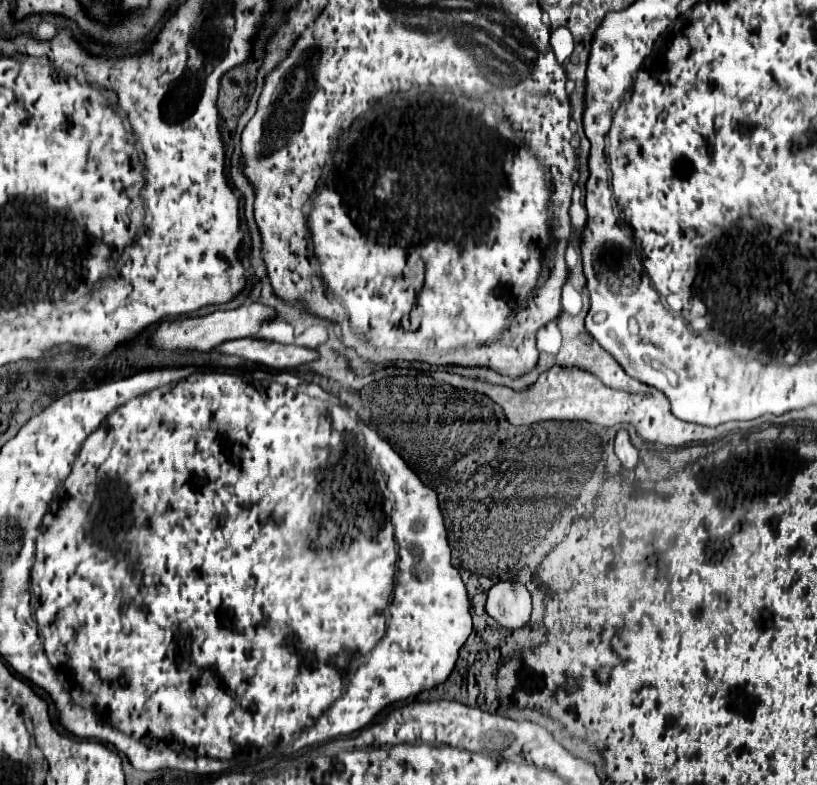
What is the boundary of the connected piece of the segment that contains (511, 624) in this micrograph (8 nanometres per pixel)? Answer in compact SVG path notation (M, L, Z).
M500 581L492 585L486 603L488 615L508 629L518 629L530 621L530 593L518 581Z

